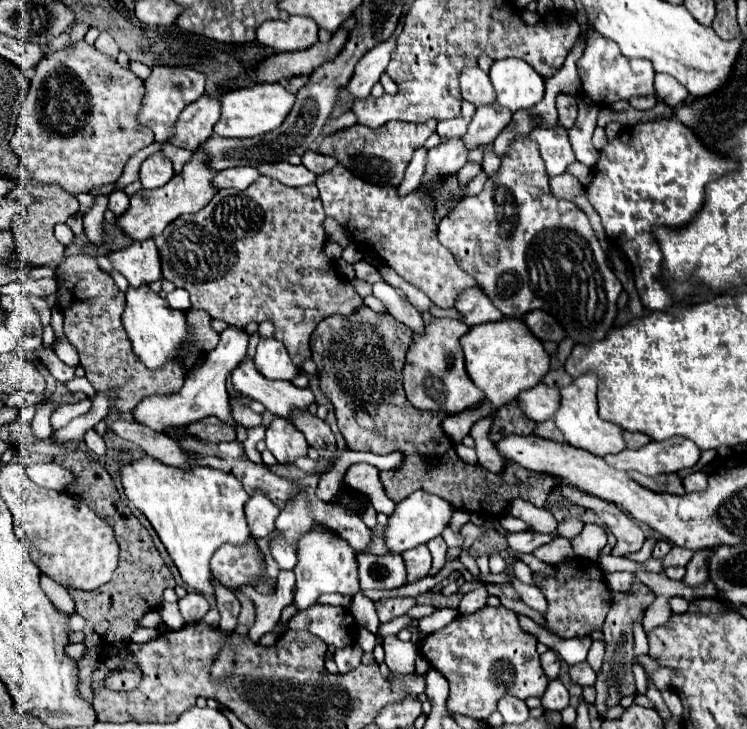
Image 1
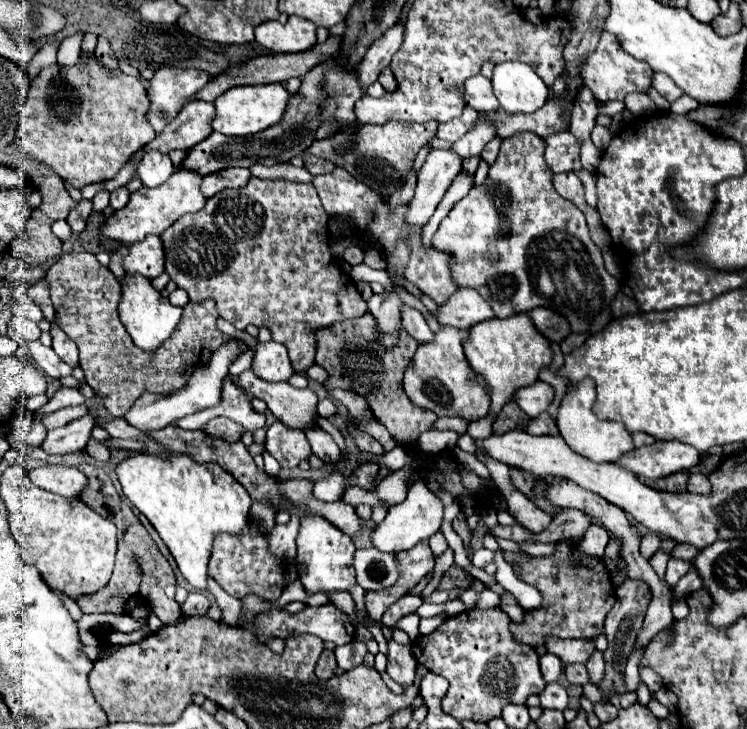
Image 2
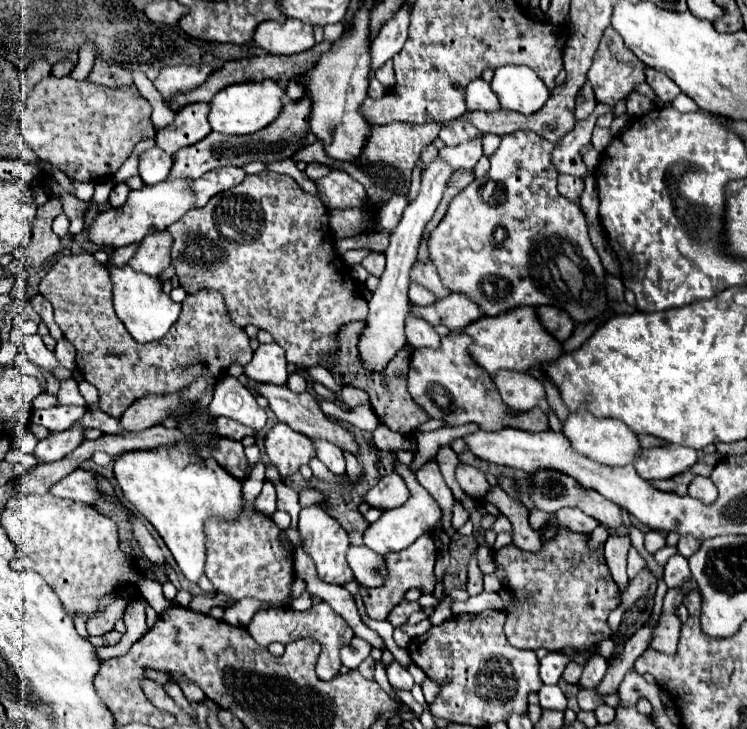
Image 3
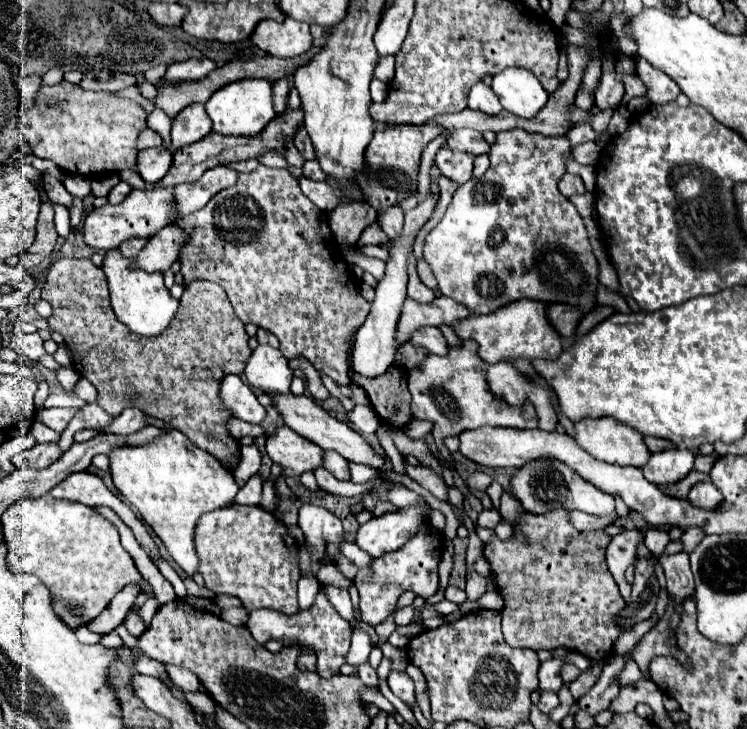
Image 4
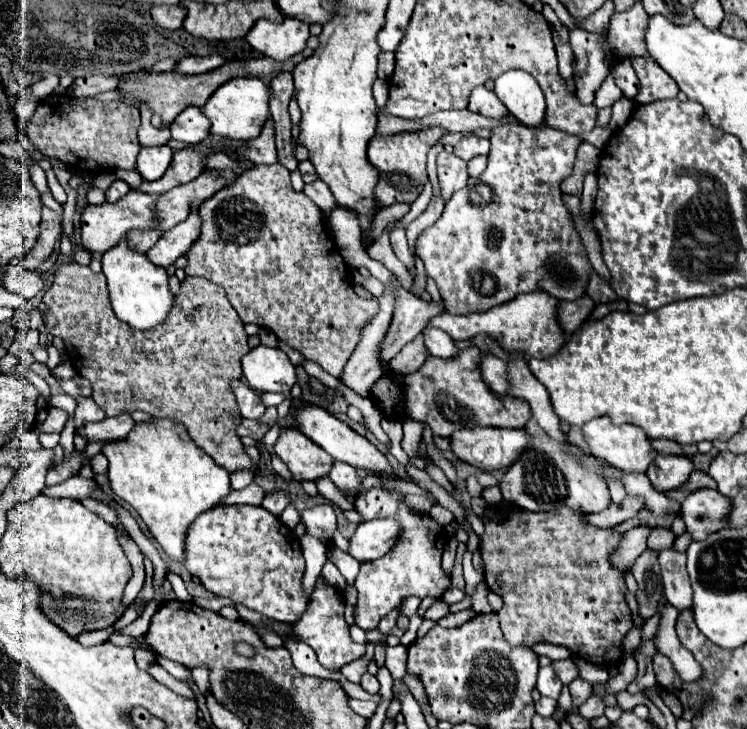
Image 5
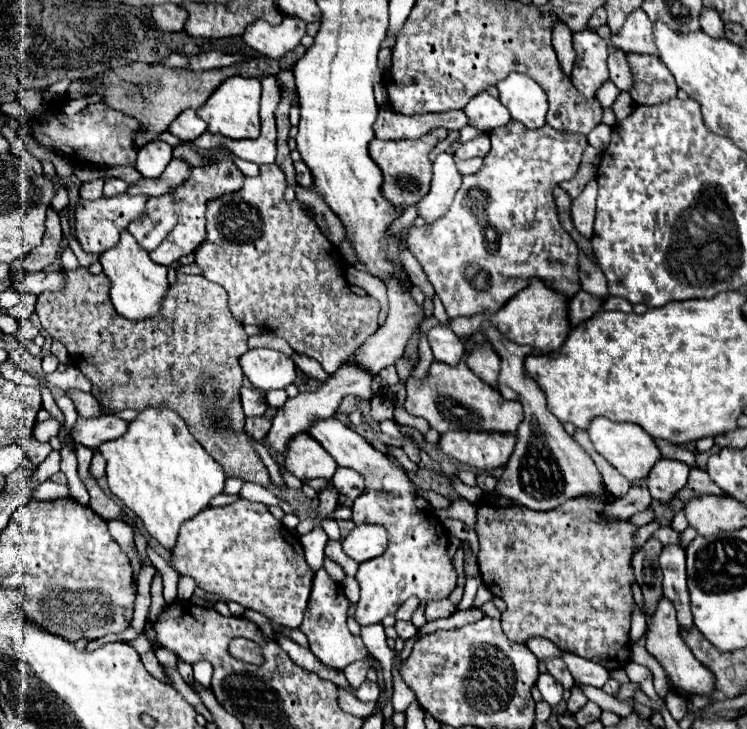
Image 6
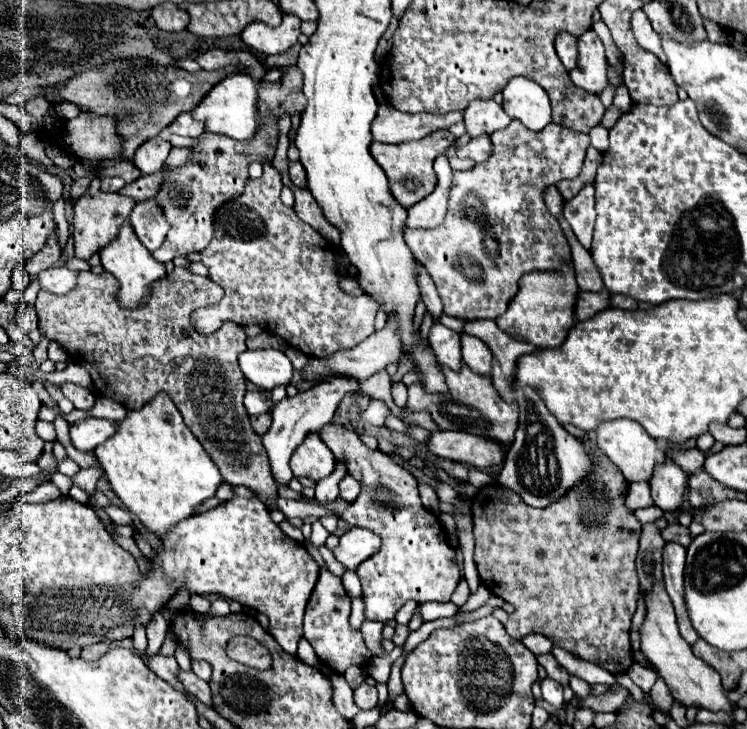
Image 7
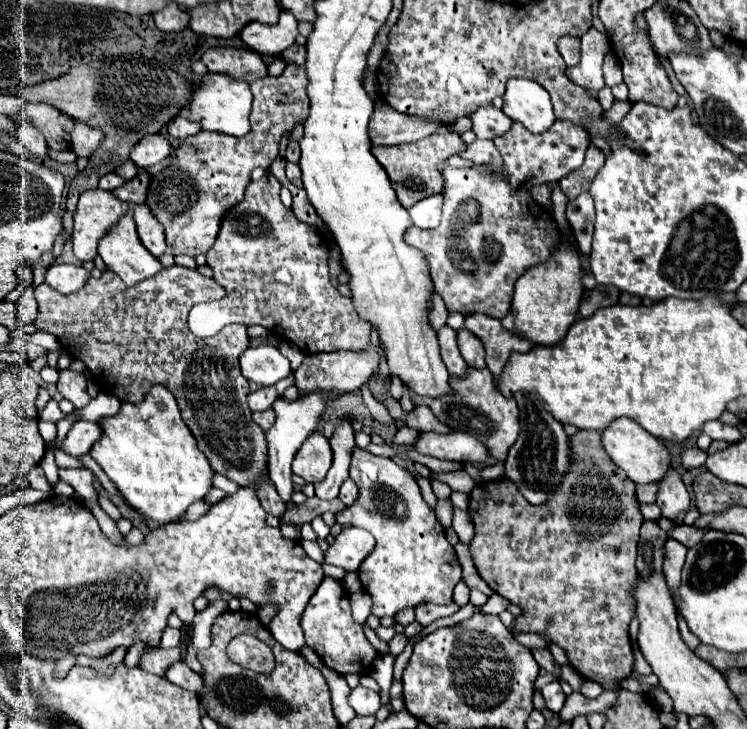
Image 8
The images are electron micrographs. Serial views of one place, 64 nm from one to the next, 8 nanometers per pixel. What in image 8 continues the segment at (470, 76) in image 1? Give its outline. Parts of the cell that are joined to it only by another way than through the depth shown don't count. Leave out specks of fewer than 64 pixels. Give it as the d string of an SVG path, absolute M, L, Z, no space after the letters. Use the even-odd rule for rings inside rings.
M484 106L484 108L478 108L472 116L472 130L478 138L482 140L494 140L502 134L506 134L512 126L512 120L508 116L504 116L502 110L494 108L494 106Z

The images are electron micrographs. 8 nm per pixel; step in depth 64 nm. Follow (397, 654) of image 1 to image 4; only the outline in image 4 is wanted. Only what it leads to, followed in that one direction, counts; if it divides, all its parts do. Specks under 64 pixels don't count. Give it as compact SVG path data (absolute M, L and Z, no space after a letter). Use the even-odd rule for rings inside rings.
M390 672L388 686L394 692L394 696L398 696L410 710L414 710L414 704L416 704L416 698L414 698L414 682L410 680L408 674Z

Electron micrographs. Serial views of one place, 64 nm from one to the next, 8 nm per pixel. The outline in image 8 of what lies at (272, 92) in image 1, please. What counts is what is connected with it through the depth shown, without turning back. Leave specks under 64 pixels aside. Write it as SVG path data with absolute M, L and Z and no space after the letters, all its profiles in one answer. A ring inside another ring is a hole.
M206 74L198 80L192 90L192 100L188 104L188 120L200 122L202 130L222 132L230 136L244 136L250 132L250 108L252 108L252 92L250 86L242 80L232 80L224 74Z

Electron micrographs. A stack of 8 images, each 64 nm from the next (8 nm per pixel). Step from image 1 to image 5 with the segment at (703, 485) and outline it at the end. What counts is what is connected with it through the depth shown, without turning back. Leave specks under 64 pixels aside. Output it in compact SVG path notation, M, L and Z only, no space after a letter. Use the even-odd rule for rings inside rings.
M696 490L682 502L682 518L694 540L704 540L708 534L728 526L730 502L718 490Z

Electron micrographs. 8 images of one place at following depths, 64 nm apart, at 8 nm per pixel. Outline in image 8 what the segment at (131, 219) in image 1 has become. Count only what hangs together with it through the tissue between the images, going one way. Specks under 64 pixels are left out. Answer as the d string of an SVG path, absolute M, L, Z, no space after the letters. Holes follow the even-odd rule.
M100 188L82 192L78 198L78 208L74 214L74 254L80 262L94 260L96 246L104 232L120 220L124 212L128 212L130 206L124 202L118 202L112 192L104 192Z

